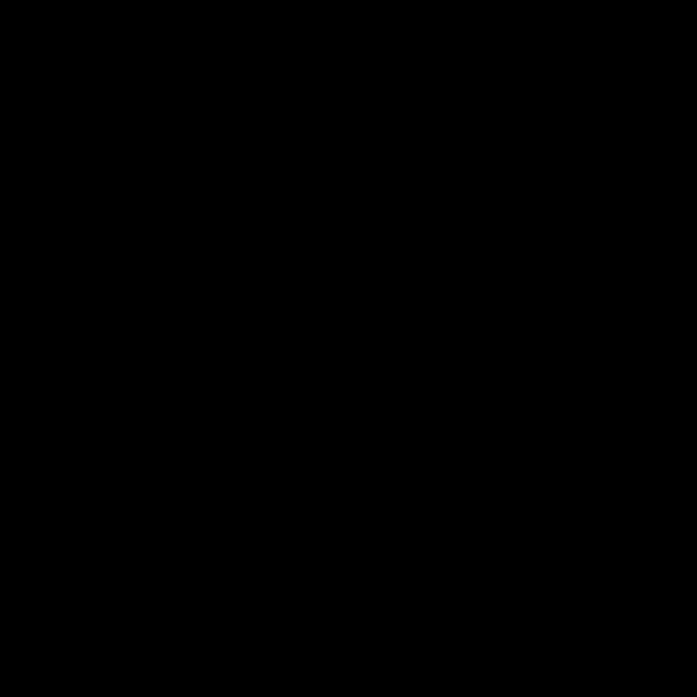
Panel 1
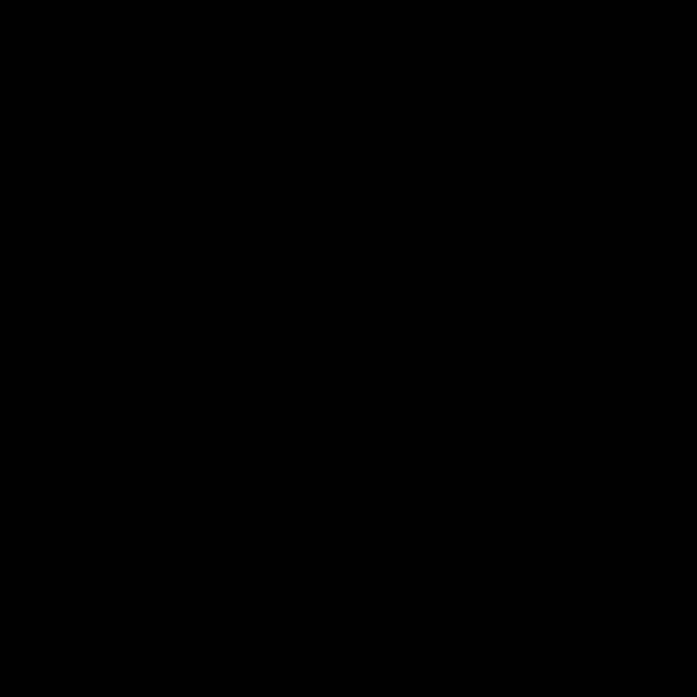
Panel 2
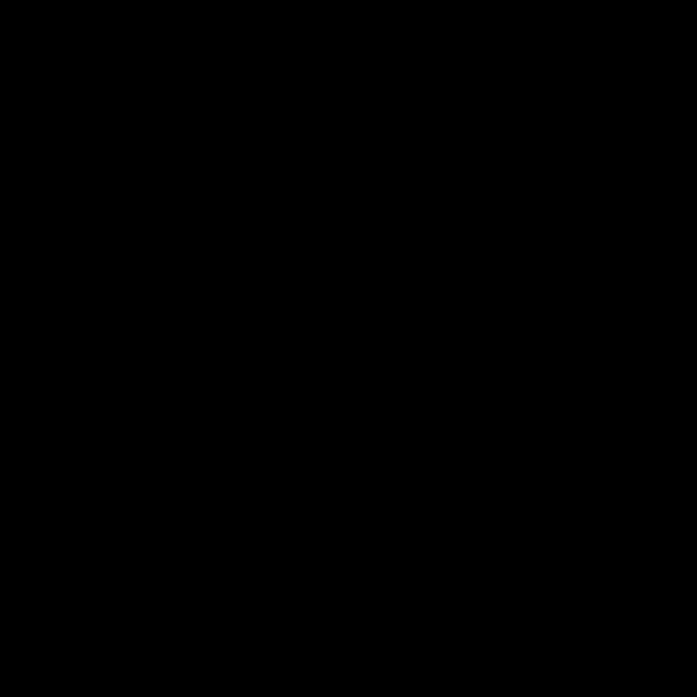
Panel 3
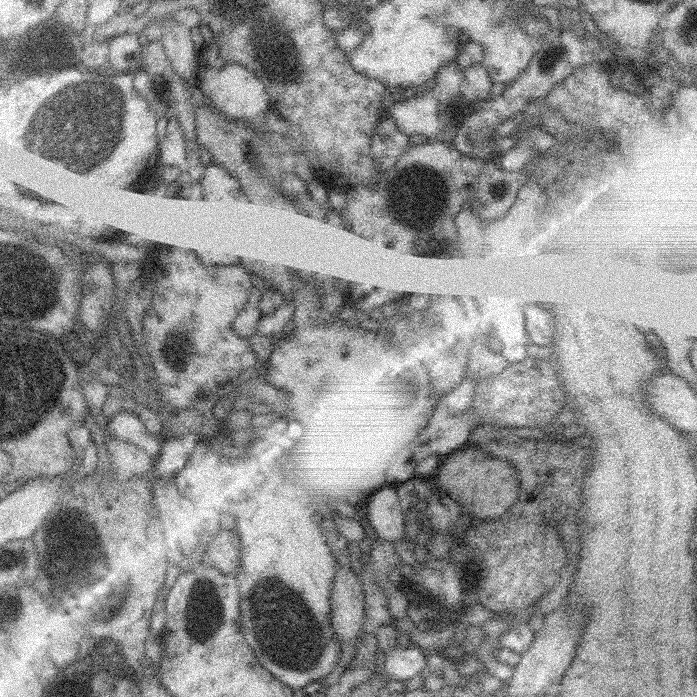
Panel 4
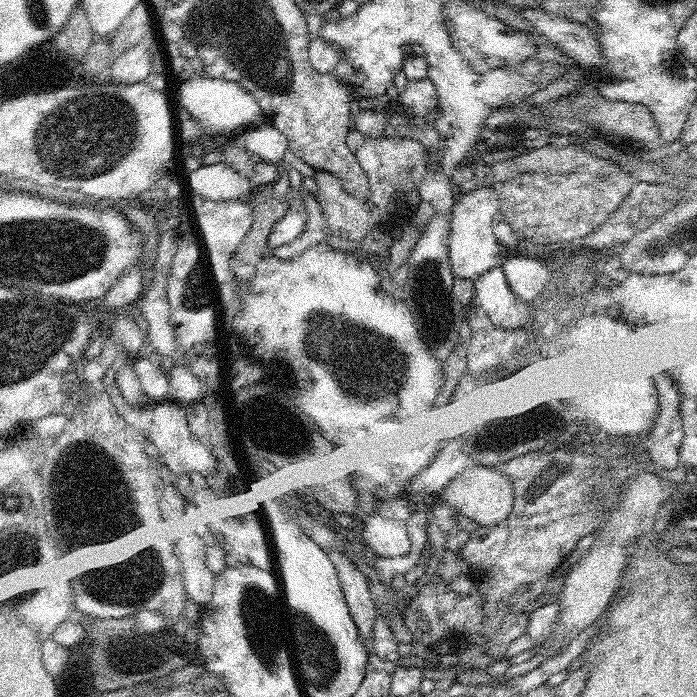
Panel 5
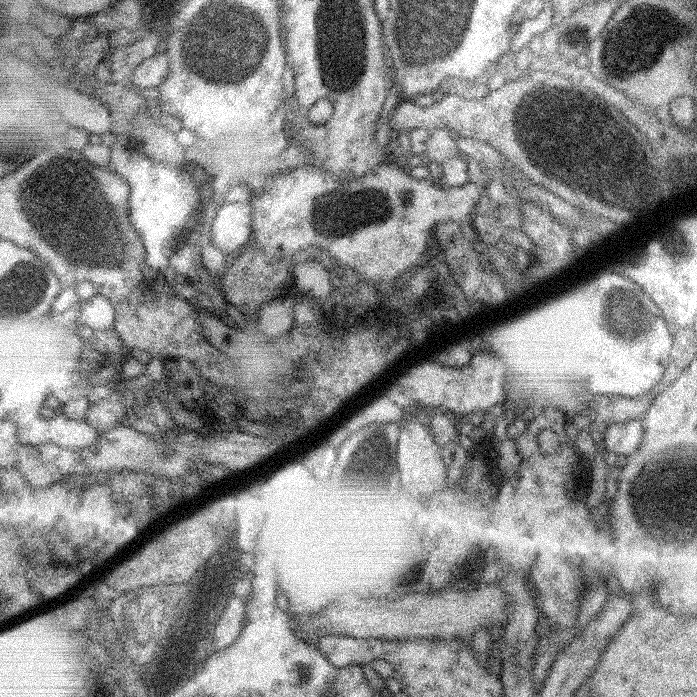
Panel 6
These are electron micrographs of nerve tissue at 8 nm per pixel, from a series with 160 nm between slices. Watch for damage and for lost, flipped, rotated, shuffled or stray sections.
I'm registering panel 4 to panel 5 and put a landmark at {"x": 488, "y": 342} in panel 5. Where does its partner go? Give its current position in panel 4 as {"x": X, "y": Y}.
{"x": 506, "y": 365}

